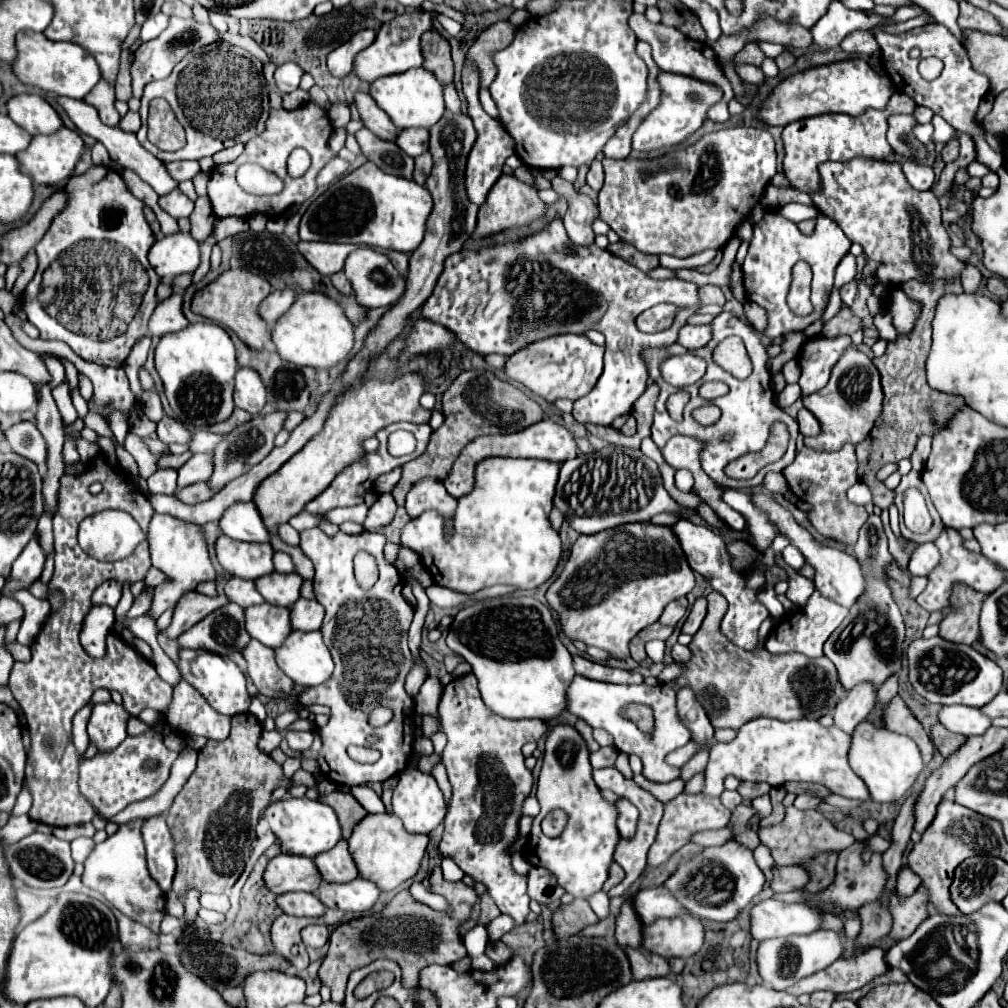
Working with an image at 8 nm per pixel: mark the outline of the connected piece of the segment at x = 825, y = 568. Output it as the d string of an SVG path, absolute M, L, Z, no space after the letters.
M758 493L758 495L754 495L752 499L754 499L754 503L756 503L758 507L762 507L762 509L768 513L770 521L780 529L780 533L782 533L782 535L788 535L790 541L792 541L792 545L798 547L800 551L804 551L806 563L810 563L810 565L816 569L816 575L814 575L816 589L818 589L824 597L830 597L830 599L834 599L836 603L840 603L840 605L844 605L844 607L852 607L852 605L864 595L864 591L866 591L866 579L864 579L864 573L862 573L862 569L860 569L860 565L858 565L858 561L856 561L854 557L850 557L850 555L844 553L844 551L838 551L838 549L834 549L834 547L820 545L802 525L798 525L798 523L794 521L792 513L790 513L788 509L780 507L772 497Z

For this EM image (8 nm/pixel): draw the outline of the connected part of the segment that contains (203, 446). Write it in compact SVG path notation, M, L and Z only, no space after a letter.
M196 431L192 435L192 441L190 441L190 451L192 453L210 453L214 449L214 443L220 437L222 435L214 435L214 433L208 433L208 431Z

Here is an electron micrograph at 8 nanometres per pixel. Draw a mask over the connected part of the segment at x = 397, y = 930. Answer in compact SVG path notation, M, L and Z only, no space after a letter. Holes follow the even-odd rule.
M440 879L440 895L444 895L452 903L450 913L434 911L418 901L412 899L408 891L398 893L390 905L384 907L382 913L352 919L348 923L338 925L328 941L328 953L320 965L320 981L332 989L332 1001L344 1001L346 981L348 975L356 969L370 965L376 959L390 959L396 961L402 969L402 985L404 987L418 987L418 975L428 965L452 965L454 961L466 957L464 941L458 933L458 927L470 919L472 907L478 903L478 895L472 887L464 883L448 883ZM452 887L454 897L452 899ZM440 929L440 937L438 937Z

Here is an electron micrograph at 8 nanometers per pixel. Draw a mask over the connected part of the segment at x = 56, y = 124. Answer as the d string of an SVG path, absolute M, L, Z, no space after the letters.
M16 95L8 103L8 115L30 135L52 135L64 127L54 107L40 95Z

